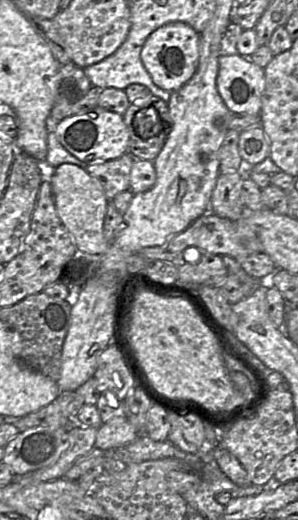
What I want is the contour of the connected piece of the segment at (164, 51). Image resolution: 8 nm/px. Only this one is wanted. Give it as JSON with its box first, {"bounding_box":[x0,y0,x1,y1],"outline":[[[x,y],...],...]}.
{"bounding_box":[141,22,200,92],"outline":[[[171,22],[153,31],[141,49],[141,61],[153,82],[173,92],[185,85],[195,74],[199,62],[200,34],[183,22]]]}

